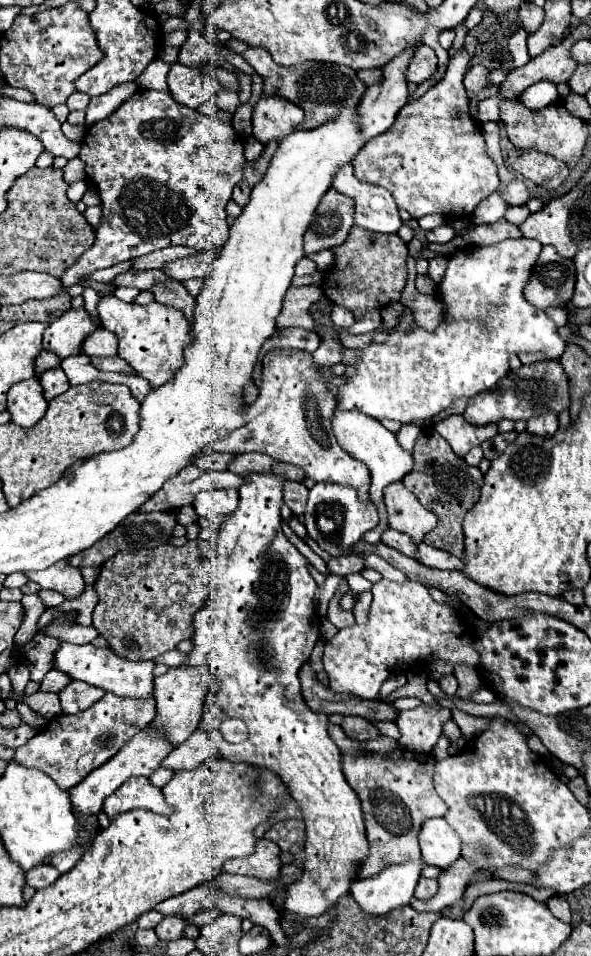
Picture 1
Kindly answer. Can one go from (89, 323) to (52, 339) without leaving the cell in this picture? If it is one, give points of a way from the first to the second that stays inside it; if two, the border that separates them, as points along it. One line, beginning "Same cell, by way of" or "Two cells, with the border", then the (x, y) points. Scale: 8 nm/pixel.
Same cell, by way of (71, 331)

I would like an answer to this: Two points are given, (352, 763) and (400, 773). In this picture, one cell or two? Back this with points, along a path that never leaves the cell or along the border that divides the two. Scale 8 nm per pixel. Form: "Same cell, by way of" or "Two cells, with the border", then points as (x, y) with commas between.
Same cell, by way of (361, 767), (390, 765)

